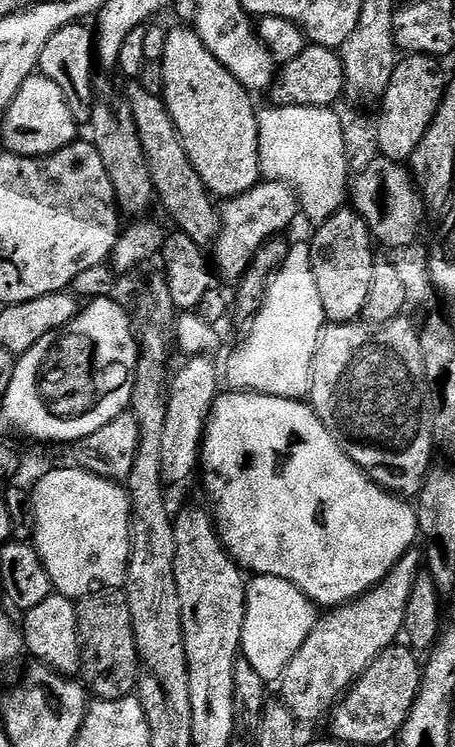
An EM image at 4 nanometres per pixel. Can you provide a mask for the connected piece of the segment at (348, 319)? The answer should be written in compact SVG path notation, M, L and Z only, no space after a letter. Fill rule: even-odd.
M354 210L335 212L315 231L316 237L310 240L312 269L314 270L314 283L318 286L318 298L322 298L324 315L334 324L350 324L359 321L364 314L366 294L370 294L370 278L374 278L374 266L378 259L377 253L372 253L372 248L374 249L372 232L366 226L364 219Z

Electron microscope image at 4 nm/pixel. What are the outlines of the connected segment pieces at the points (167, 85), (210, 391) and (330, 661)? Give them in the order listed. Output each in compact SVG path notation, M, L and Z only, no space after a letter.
M176 26L180 28L167 29L166 50L159 60L162 66L162 78L164 79L164 105L166 110L170 110L170 118L174 118L174 126L182 138L182 146L194 166L198 170L198 178L216 198L227 198L246 194L256 184L259 184L262 177L260 175L260 155L258 154L258 108L252 105L253 97L247 88L244 88L206 50L202 38L195 30L188 26Z
M209 355L194 356L185 359L184 365L170 376L168 386L168 405L166 406L166 422L162 431L161 478L165 485L184 484L192 475L197 475L200 466L200 447L204 444L204 428L208 425L208 415L222 388L222 380L218 375L218 364Z
M410 550L394 562L386 578L382 578L382 582L375 584L369 592L349 604L323 613L280 679L280 698L297 720L307 724L323 715L325 717L370 662L399 639L410 590L421 574L421 553Z

